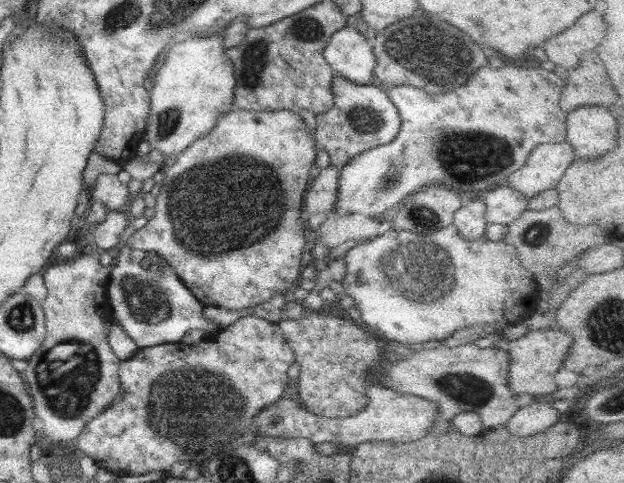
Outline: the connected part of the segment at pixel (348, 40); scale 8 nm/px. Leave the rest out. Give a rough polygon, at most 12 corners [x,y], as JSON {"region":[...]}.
{"region":[[353,25],[336,31],[323,55],[336,75],[379,85],[377,58]]}

